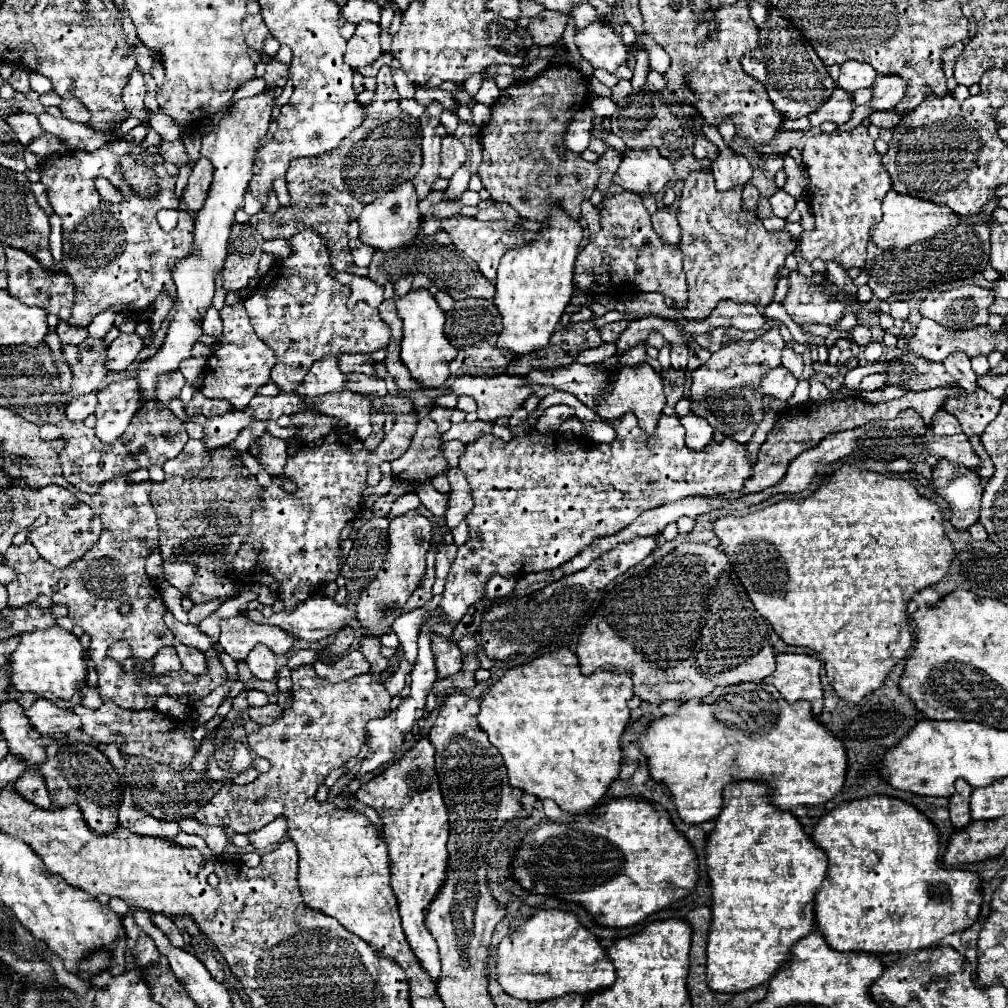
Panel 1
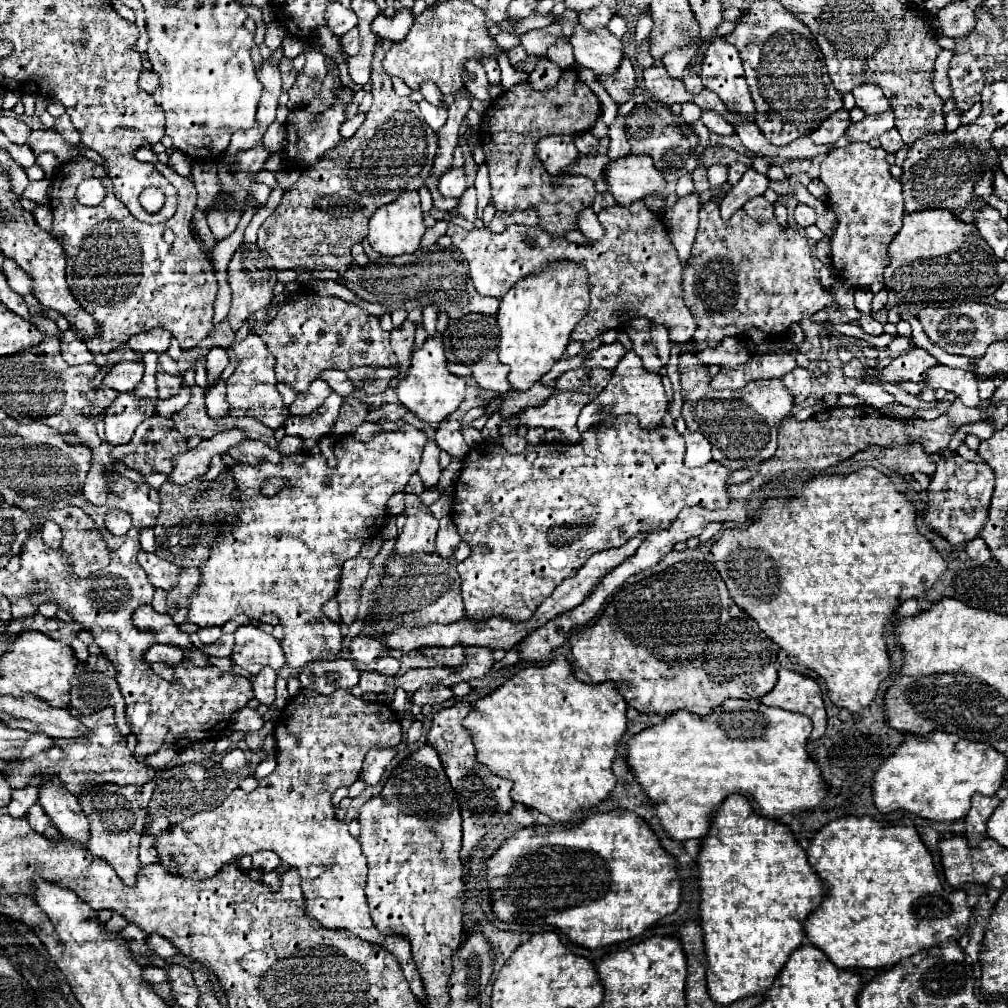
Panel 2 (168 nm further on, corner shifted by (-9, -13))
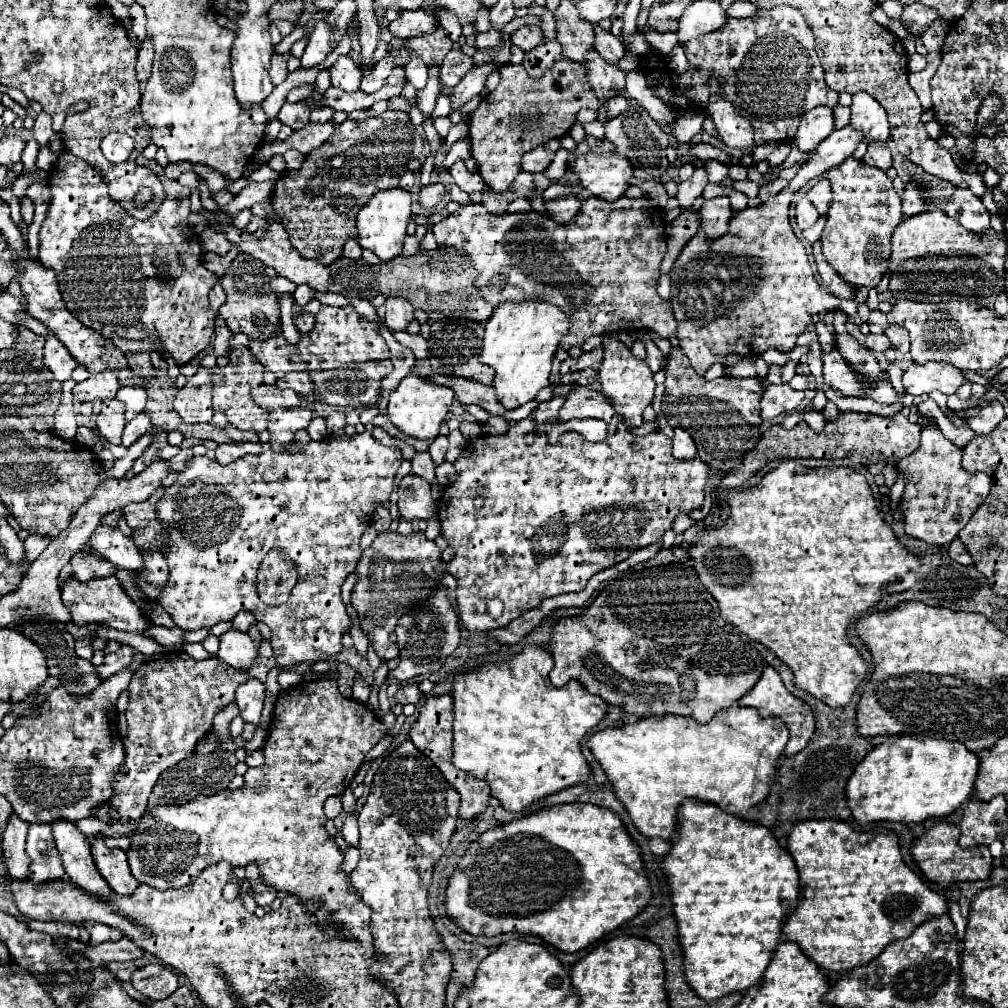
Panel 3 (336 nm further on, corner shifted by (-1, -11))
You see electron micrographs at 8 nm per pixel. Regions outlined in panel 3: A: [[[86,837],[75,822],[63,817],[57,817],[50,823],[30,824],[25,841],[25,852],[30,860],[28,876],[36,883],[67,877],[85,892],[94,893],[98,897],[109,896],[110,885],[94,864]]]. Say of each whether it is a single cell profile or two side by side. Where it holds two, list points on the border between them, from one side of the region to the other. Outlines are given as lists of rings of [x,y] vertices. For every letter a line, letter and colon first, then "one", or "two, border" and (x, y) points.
A: two, border (49, 823), (50, 835), (58, 852), (65, 876)

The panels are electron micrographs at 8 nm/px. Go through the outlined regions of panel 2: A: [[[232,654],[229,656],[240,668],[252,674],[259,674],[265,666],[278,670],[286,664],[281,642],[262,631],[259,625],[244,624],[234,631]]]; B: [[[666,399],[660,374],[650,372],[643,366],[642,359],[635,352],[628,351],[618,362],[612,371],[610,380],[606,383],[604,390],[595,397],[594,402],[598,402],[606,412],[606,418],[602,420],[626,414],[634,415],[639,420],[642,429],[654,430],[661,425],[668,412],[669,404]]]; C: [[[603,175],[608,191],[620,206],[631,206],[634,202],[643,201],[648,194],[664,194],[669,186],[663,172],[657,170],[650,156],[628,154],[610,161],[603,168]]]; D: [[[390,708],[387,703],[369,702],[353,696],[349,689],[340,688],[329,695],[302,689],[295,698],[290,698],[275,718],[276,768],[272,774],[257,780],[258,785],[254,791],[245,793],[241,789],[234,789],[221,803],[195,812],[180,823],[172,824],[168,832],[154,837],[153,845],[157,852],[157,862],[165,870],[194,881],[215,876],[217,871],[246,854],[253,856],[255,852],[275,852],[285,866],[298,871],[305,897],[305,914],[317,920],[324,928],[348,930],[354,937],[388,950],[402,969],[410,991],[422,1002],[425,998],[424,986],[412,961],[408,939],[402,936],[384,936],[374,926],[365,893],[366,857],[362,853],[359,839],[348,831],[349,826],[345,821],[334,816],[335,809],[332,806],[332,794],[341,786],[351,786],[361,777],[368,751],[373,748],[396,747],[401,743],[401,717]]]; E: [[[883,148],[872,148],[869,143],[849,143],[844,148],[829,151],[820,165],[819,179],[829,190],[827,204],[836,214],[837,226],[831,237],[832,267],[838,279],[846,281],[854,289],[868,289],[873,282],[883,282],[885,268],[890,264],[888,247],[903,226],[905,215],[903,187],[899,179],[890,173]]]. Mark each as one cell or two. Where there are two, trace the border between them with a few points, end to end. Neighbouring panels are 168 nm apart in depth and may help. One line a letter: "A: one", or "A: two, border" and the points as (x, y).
A: one
B: one
C: one
D: one
E: one

